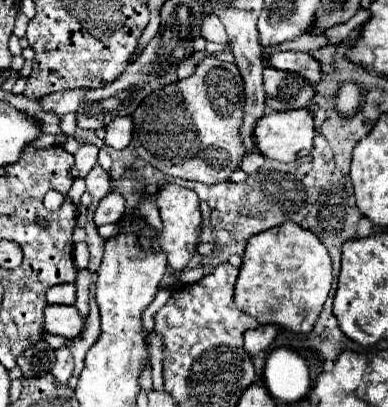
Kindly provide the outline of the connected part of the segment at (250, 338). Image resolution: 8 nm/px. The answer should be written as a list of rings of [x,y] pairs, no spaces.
[[[259,325],[257,329],[251,329],[243,335],[245,339],[245,349],[251,355],[257,355],[259,351],[267,349],[271,345],[271,341],[277,337],[279,327],[277,325]]]

